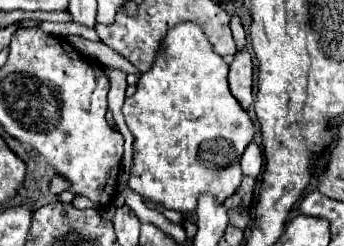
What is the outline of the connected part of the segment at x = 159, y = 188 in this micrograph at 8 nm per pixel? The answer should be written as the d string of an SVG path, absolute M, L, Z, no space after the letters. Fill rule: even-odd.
M182 22L166 32L156 52L156 62L138 78L134 96L126 98L122 108L134 136L134 162L128 180L132 192L182 214L192 214L196 210L196 200L202 192L212 192L220 204L236 192L242 180L240 156L254 138L254 124L228 92L226 76L228 64L214 52L200 26Z

